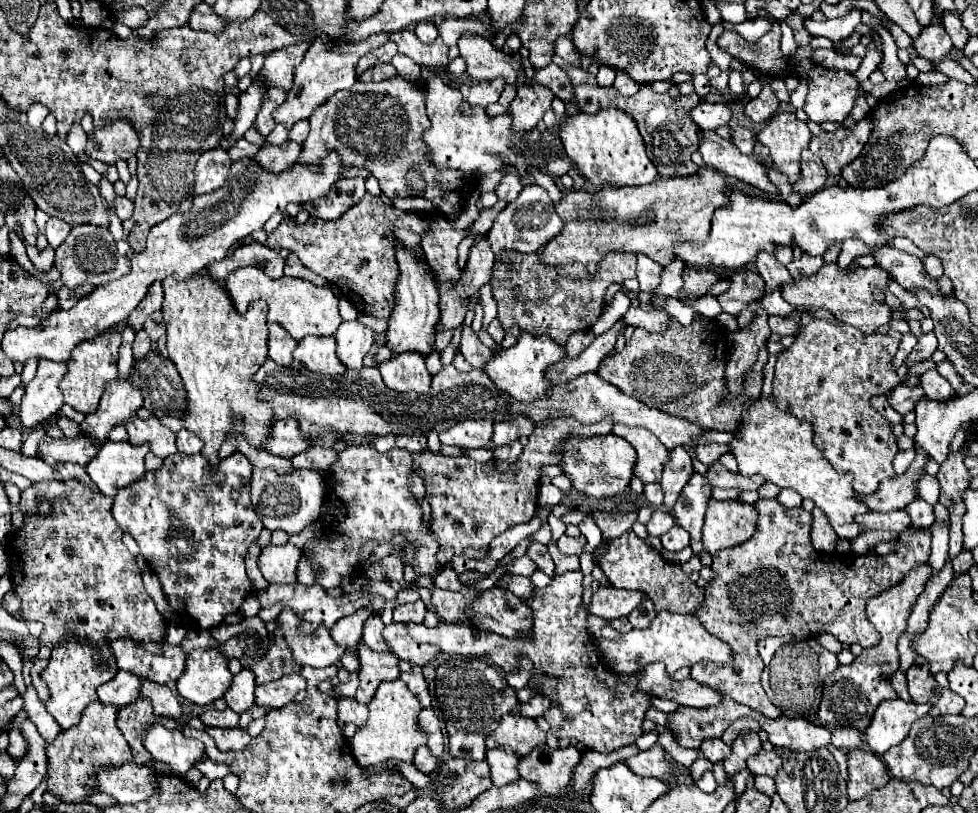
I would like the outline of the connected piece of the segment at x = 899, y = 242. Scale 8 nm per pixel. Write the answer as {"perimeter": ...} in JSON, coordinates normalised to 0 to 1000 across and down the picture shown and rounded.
{"perimeter":[[[915,293],[911,300],[913,300],[915,305],[919,305],[919,308],[923,308],[923,310],[929,310],[929,312],[938,315],[940,320],[946,320],[946,312],[944,312],[931,295],[927,295],[927,293]]]}

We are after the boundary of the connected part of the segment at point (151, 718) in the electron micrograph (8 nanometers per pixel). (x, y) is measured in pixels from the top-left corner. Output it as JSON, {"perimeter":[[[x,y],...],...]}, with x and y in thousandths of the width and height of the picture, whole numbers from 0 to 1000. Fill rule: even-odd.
{"perimeter":[[[140,859],[136,866],[130,866],[120,878],[120,895],[130,908],[138,940],[150,940],[150,935],[154,935],[152,925],[146,918],[146,908],[148,908],[148,895],[152,895],[156,891],[165,891],[171,898],[181,895],[181,888],[177,883],[158,881],[154,876],[152,861],[148,861],[148,859]]]}

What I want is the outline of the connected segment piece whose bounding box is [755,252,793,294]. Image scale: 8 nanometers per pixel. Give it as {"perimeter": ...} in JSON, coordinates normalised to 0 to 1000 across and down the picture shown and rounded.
{"perimeter":[[[776,310],[772,327],[774,327],[776,339],[782,344],[782,359],[784,362],[788,362],[794,352],[805,349],[805,344],[811,344],[807,332],[801,325],[797,325],[792,320],[792,312],[788,312],[788,310]]]}

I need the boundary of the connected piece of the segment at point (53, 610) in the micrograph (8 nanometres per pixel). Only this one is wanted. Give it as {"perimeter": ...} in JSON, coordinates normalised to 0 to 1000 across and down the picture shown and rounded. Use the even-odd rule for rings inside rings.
{"perimeter":[[[52,590],[52,593],[40,593],[30,598],[21,605],[21,627],[34,627],[38,625],[38,615],[50,615],[54,622],[54,632],[42,637],[42,635],[26,635],[26,645],[21,652],[9,659],[5,667],[7,684],[11,689],[11,711],[13,711],[13,726],[24,738],[24,758],[28,763],[38,763],[44,768],[44,777],[40,782],[42,787],[42,804],[38,804],[38,812],[32,822],[34,844],[40,854],[40,861],[50,861],[50,846],[46,846],[46,836],[42,836],[42,827],[46,824],[46,817],[50,814],[52,800],[58,790],[64,787],[69,777],[69,768],[75,768],[75,775],[89,785],[93,792],[103,792],[107,782],[111,790],[120,785],[136,785],[138,790],[167,790],[169,787],[169,765],[165,755],[158,748],[156,736],[150,731],[144,701],[138,691],[138,686],[132,681],[128,669],[124,667],[124,649],[113,635],[116,615],[109,610],[103,610],[103,605],[93,603],[83,590]]]}

